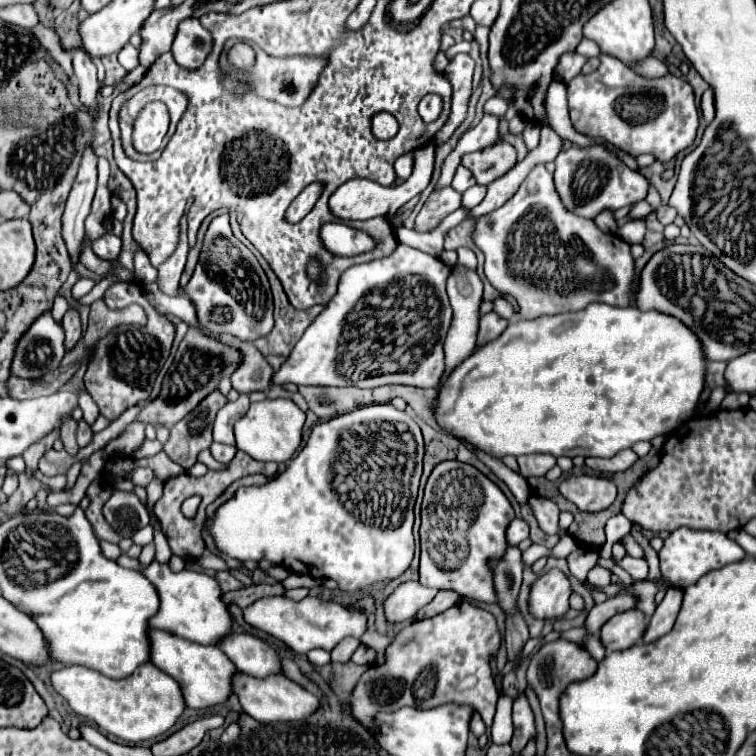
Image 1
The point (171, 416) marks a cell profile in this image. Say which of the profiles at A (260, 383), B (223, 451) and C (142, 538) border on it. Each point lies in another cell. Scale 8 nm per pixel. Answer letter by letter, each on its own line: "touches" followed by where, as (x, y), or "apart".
A: touches (234, 346)
B: apart
C: apart

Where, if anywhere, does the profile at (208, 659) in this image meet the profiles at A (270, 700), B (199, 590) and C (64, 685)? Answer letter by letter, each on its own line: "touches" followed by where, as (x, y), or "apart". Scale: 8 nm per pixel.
A: touches (231, 682)
B: touches (182, 637)
C: touches (173, 679)

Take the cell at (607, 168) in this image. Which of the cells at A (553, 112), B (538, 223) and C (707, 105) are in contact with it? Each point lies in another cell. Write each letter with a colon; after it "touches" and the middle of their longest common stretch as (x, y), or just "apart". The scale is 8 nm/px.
A: touches (585, 147)
B: touches (563, 204)
C: apart

